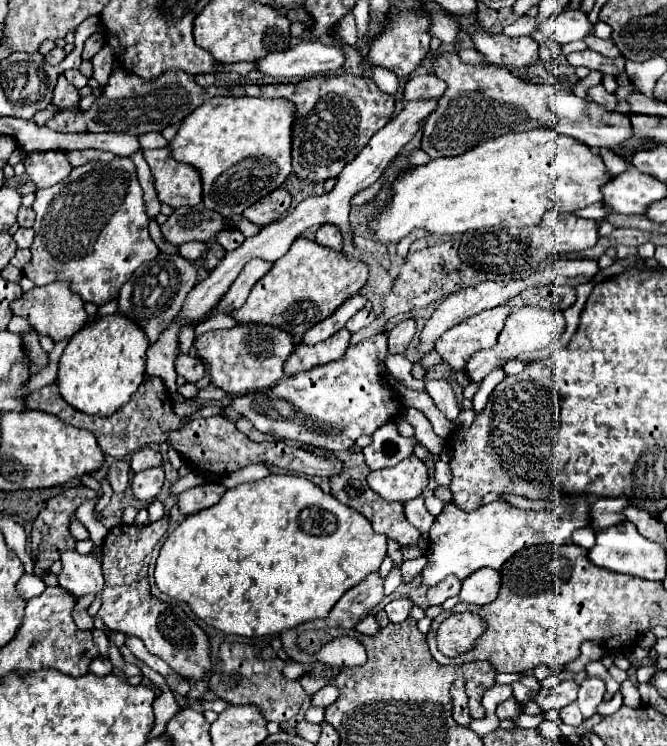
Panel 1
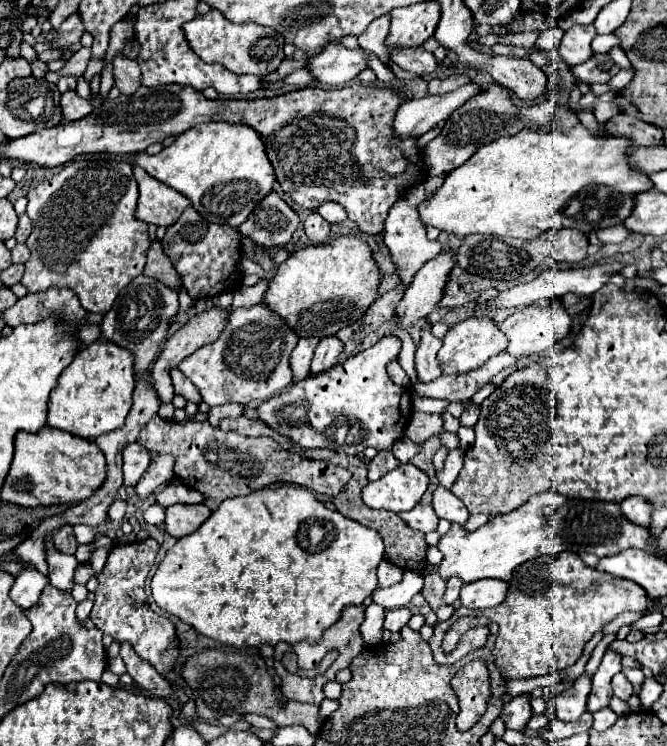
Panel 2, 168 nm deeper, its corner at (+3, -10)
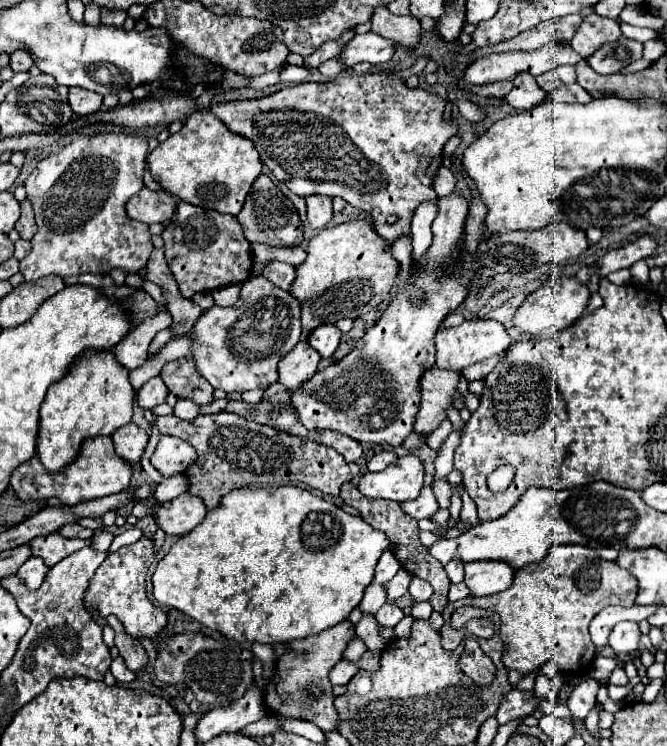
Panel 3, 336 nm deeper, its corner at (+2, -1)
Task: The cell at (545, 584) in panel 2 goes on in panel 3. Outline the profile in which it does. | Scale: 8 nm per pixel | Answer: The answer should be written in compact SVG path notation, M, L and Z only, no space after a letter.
M558 545L550 548L548 555L538 565L518 569L512 585L506 591L486 597L468 595L466 599L448 603L442 611L442 646L451 651L466 639L466 635L476 639L490 639L494 635L492 619L472 619L462 629L452 629L452 611L472 605L500 615L504 641L502 663L508 669L516 669L518 673L526 675L536 671L546 661L556 661L562 673L586 675L596 655L596 647L588 633L588 623L608 605L632 607L636 591L638 585L634 577L612 561L602 561L594 549L585 545Z

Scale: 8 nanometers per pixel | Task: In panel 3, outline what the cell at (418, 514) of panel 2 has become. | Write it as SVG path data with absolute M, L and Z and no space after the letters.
M422 487L420 495L414 501L404 501L402 509L414 519L430 519L438 511L438 503L432 487Z

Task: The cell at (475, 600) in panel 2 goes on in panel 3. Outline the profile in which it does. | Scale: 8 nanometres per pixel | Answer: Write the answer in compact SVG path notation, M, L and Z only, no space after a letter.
M472 561L466 563L466 579L472 595L492 595L512 585L514 569L504 561Z

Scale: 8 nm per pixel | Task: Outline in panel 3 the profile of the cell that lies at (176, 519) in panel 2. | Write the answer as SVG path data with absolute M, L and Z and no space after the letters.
M182 493L156 511L156 523L166 535L186 535L206 517L206 507L198 497Z

